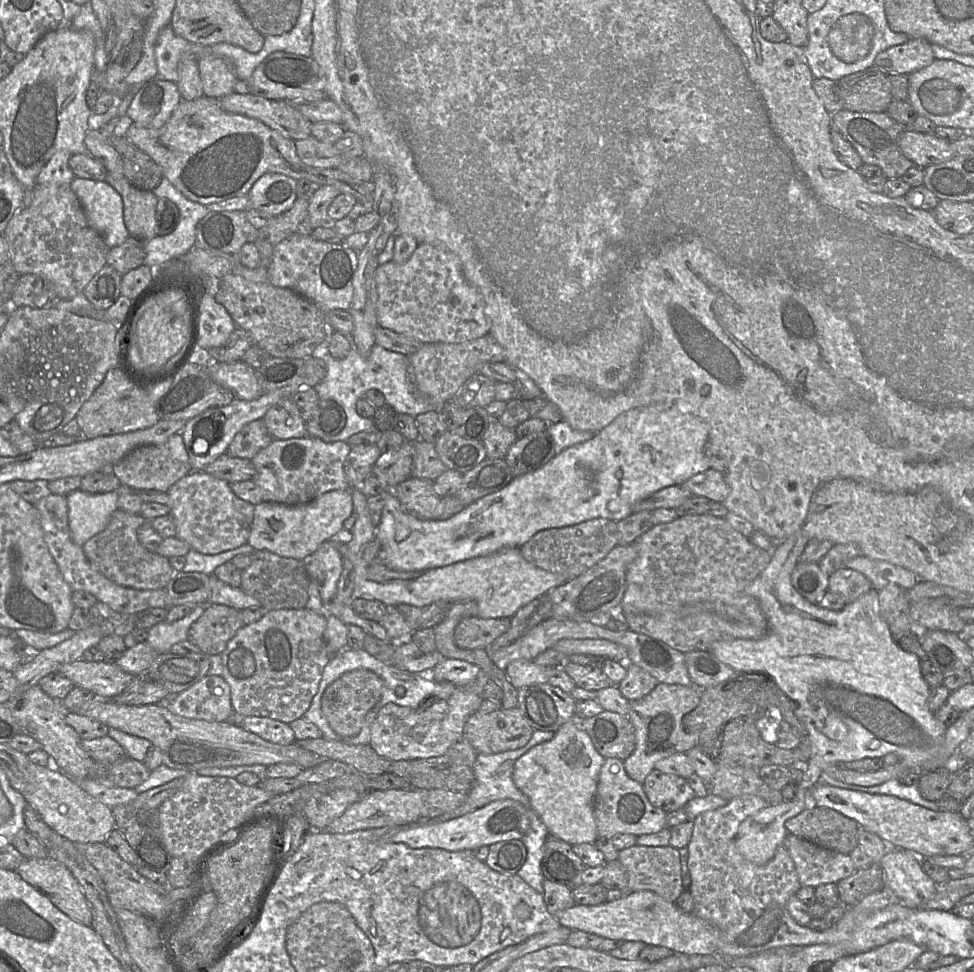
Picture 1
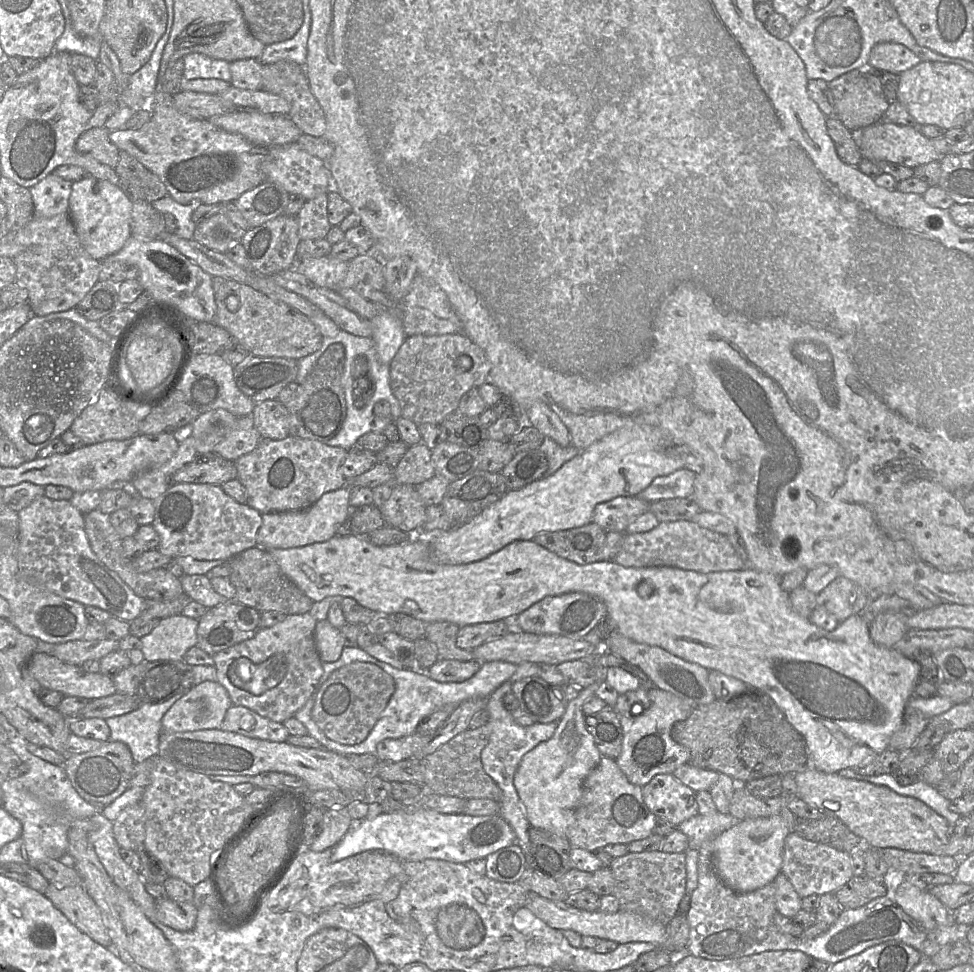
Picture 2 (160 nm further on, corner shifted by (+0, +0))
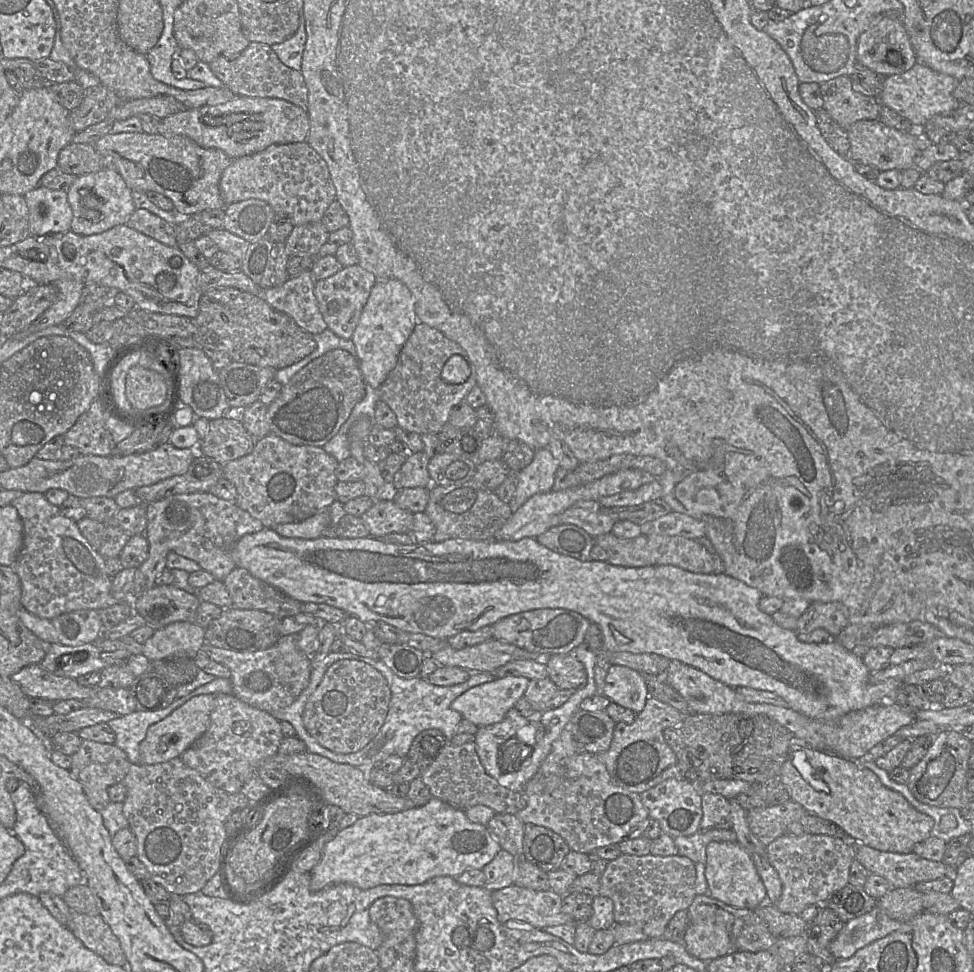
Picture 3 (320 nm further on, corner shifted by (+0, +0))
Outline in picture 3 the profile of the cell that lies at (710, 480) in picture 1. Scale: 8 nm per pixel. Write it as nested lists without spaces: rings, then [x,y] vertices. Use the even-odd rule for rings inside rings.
[[[654,478],[635,490],[624,491],[612,496],[604,497],[597,503],[599,508],[625,508],[643,504],[661,498],[662,487]]]

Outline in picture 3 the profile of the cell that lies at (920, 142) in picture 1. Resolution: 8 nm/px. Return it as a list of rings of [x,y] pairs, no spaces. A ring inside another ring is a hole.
[[[860,120],[847,131],[850,149],[849,159],[853,163],[862,163],[879,171],[904,171],[914,167],[914,158],[918,153],[913,132],[902,132],[896,128],[884,125],[879,120]]]

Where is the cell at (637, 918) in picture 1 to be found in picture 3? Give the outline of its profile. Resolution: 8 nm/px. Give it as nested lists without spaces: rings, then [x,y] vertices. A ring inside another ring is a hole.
[[[515,884],[492,891],[492,903],[500,922],[518,920],[537,929],[576,924],[562,911],[562,898],[552,890],[535,891]]]

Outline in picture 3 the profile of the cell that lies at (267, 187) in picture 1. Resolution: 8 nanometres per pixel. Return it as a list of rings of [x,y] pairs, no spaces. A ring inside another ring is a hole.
[[[256,198],[227,205],[224,210],[224,229],[249,243],[267,236],[276,215],[267,202]]]

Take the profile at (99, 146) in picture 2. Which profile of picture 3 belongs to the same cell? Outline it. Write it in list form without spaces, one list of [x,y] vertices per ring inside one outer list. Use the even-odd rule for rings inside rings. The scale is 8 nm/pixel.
[[[69,143],[58,155],[57,168],[76,176],[111,167],[109,160],[97,152],[94,145]]]

